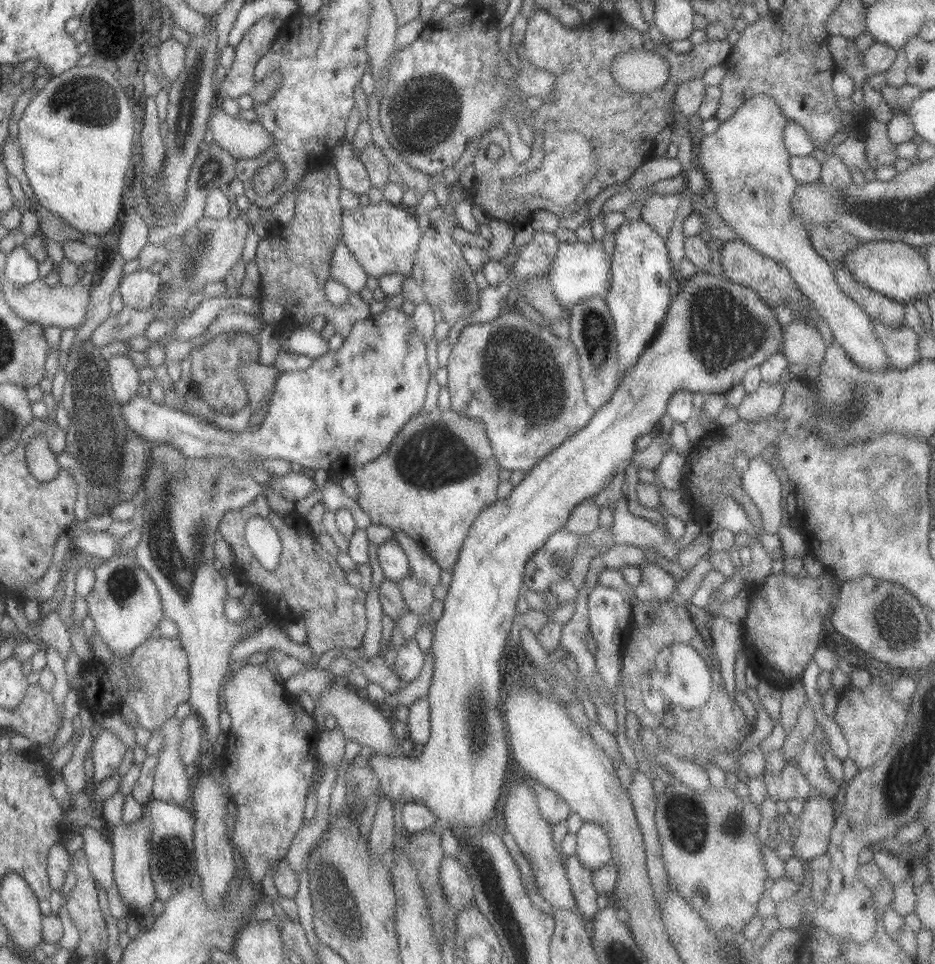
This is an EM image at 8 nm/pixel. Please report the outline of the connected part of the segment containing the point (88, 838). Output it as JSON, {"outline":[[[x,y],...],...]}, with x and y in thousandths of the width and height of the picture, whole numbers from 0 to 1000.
{"outline":[[[99,859],[91,860],[84,866],[89,872],[88,883],[93,900],[98,907],[97,911],[104,917],[104,921],[108,921],[113,926],[122,916],[118,873]]]}

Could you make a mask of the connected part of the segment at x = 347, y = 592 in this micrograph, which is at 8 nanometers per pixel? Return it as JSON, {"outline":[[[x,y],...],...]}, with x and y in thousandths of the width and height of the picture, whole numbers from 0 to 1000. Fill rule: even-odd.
{"outline":[[[281,512],[268,519],[262,526],[245,529],[236,535],[233,555],[245,566],[249,578],[249,594],[264,608],[274,608],[277,618],[276,628],[281,631],[290,644],[306,650],[322,643],[327,656],[327,669],[337,682],[354,672],[384,673],[390,656],[391,641],[389,632],[390,615],[385,609],[375,609],[369,603],[365,588],[338,560],[328,552],[320,550],[320,544],[313,546],[307,541],[307,535],[294,533],[283,523]],[[275,535],[290,544],[296,552],[299,562],[299,580],[292,591],[283,591],[270,576],[263,576],[264,568],[258,563],[258,548],[264,539]]]}

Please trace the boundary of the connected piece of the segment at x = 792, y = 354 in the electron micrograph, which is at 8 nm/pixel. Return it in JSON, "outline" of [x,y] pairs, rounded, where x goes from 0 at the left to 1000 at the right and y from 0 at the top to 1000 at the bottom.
{"outline":[[[848,332],[836,341],[837,357],[834,366],[845,380],[876,379],[883,362],[876,343],[870,337]]]}

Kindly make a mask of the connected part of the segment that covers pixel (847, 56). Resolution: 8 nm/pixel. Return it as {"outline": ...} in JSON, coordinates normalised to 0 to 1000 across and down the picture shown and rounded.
{"outline":[[[888,37],[884,48],[892,67],[901,71],[917,91],[927,80],[950,72],[958,55],[951,48],[935,44],[919,56],[912,43],[898,37]]]}

